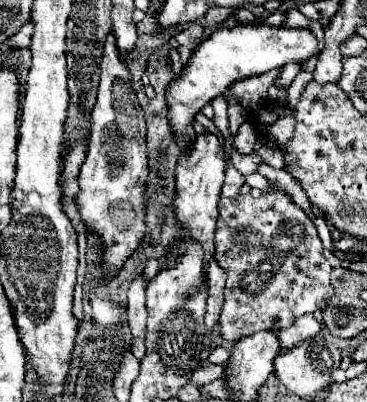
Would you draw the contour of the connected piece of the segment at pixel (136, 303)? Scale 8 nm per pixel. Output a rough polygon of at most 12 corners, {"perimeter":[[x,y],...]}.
{"perimeter":[[145,274],[127,292],[131,352],[145,356]]}

